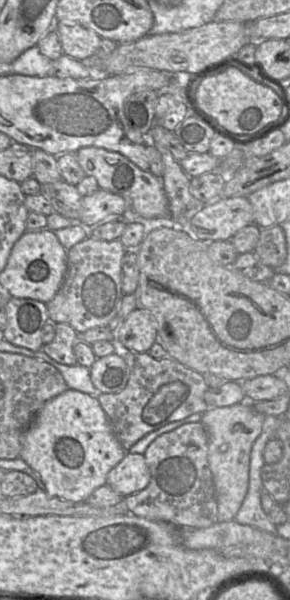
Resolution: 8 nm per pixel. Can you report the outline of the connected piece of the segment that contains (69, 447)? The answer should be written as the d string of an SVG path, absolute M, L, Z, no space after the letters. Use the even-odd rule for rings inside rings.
M68 389L37 412L25 433L20 458L40 474L50 496L85 502L94 490L107 484L108 473L126 454L98 398Z

